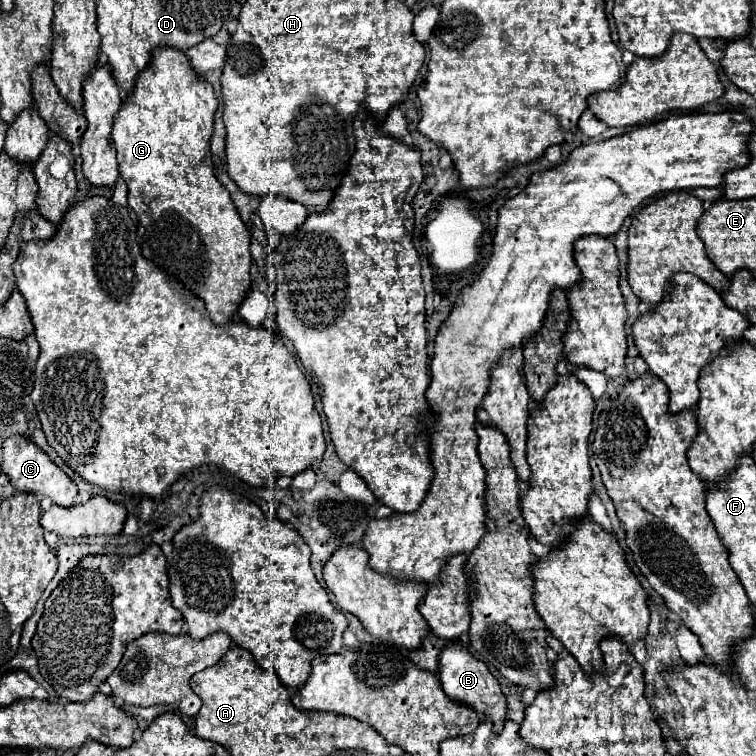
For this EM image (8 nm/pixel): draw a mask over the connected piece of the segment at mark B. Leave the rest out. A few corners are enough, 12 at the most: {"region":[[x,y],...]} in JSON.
{"region":[[459,640],[439,654],[451,700],[473,706],[499,732],[507,698],[485,662]]}

